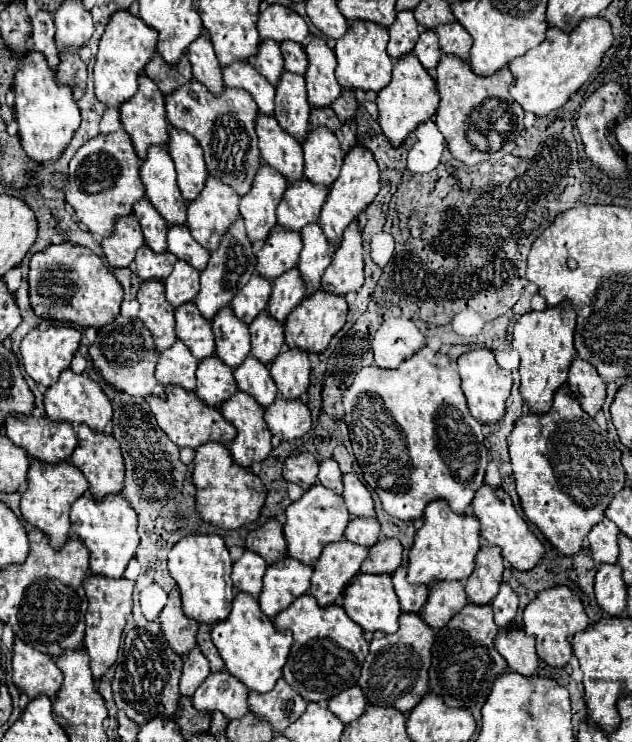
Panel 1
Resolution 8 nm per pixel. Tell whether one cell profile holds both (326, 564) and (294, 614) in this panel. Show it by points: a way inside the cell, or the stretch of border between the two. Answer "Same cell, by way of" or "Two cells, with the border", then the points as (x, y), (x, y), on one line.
Two cells, with the border (309, 593), (312, 596), (314, 596), (314, 598), (316, 598), (316, 600), (318, 601), (318, 604), (323, 607), (329, 606), (330, 604), (340, 603)

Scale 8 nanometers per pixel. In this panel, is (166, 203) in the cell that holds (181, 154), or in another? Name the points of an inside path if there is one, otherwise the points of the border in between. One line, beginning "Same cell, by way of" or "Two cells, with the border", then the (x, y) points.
Two cells, with the border (167, 145), (168, 152), (175, 164), (180, 192), (185, 201), (187, 201)

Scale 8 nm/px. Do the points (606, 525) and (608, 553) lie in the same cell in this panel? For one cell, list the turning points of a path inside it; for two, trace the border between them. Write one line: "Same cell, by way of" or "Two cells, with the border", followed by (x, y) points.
Same cell, by way of (609, 538)

